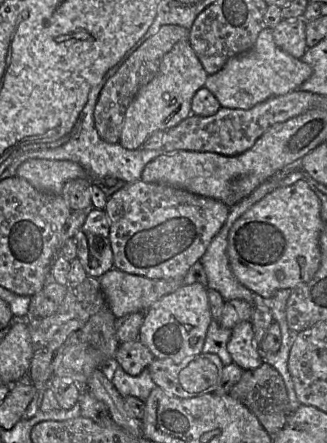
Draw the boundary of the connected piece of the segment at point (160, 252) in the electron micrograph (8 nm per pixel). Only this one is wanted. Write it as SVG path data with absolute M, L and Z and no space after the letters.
M140 180L126 183L109 196L104 211L109 219L114 268L150 279L172 279L184 277L193 264L200 262L210 242L225 223L229 207L219 200Z

